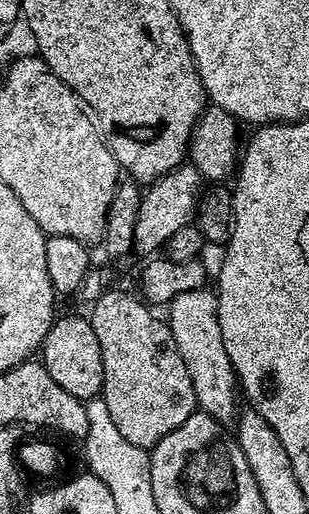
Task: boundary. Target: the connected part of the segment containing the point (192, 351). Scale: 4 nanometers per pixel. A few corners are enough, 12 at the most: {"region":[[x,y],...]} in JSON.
{"region":[[204,288],[166,307],[198,409],[237,418],[219,300]]}

